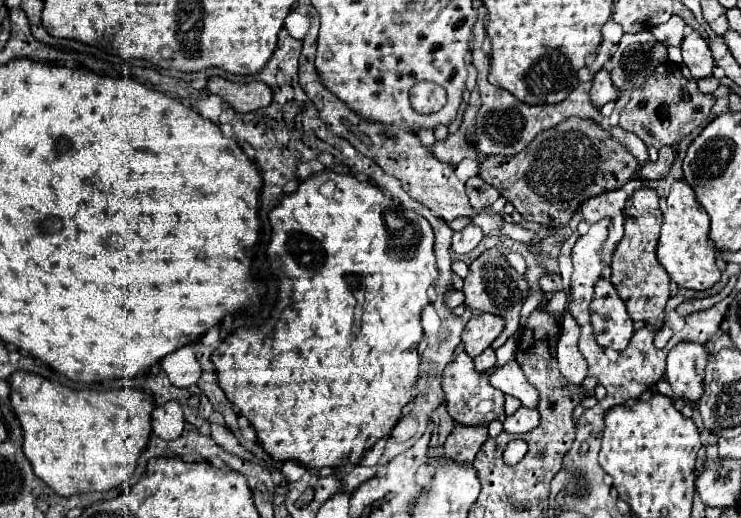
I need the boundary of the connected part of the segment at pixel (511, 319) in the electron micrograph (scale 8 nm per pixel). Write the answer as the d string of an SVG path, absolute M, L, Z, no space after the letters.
M492 248L492 250L486 250L484 254L480 254L472 264L470 264L470 270L468 270L468 276L464 280L464 288L462 288L466 300L464 304L474 308L474 310L480 310L480 312L492 312L496 316L502 316L506 320L506 326L504 326L504 332L498 336L498 340L494 340L492 348L498 350L510 336L516 334L518 330L518 316L520 316L520 308L528 296L528 284L524 280L522 274L514 272L508 262L506 262L506 256L498 250L498 248Z

